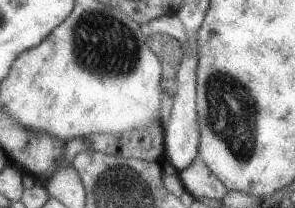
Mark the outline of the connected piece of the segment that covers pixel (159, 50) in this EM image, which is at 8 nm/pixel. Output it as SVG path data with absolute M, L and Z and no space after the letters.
M152 34L147 37L146 42L148 46L155 52L155 55L159 58L159 61L162 65L162 90L169 95L173 96L176 92L176 75L179 69L179 66L182 62L182 57L184 56L184 50L182 43L170 36L169 34Z

